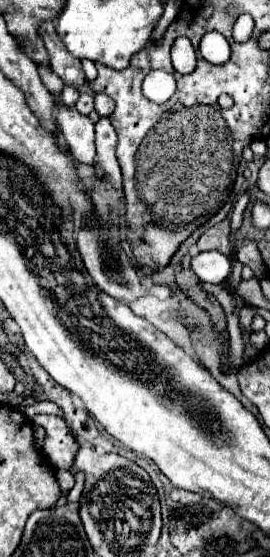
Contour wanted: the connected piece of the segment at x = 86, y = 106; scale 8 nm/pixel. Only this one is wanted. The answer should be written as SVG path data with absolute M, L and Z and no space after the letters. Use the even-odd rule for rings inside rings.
M82 93L80 99L76 101L76 109L82 113L82 115L88 115L92 109L94 109L94 97L90 93Z

